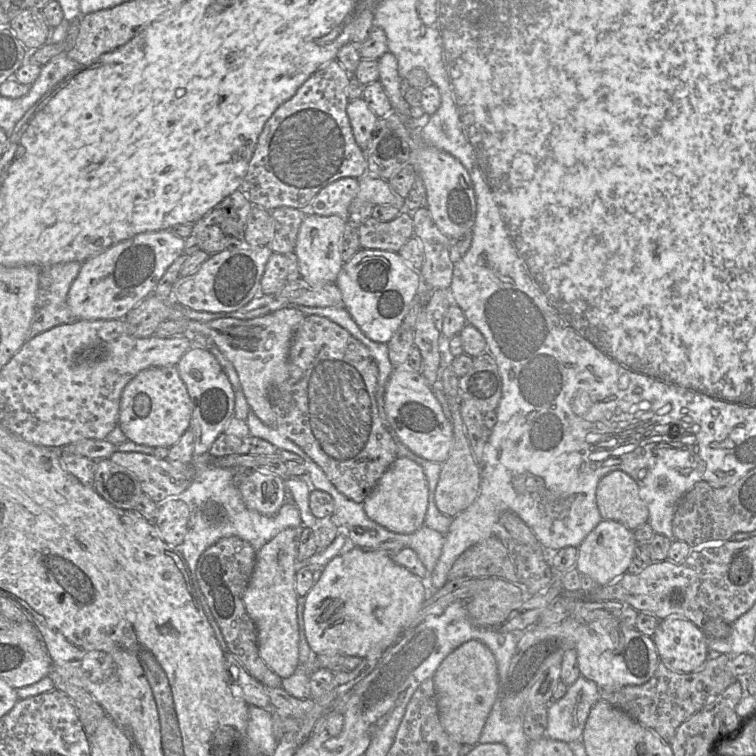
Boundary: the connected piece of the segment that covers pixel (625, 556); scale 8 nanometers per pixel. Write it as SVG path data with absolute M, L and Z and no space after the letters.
M602 519L578 547L575 568L600 586L608 585L615 577L628 572L629 565L635 557L635 545L633 531L617 521Z

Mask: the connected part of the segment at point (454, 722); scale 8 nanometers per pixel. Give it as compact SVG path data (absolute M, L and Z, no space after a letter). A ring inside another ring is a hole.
M467 641L441 662L433 680L445 731L462 745L477 745L499 691L497 662L492 651L481 641Z

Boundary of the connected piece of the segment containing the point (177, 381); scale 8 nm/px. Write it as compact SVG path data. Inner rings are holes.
M176 366L142 370L124 388L119 427L129 441L152 448L170 448L190 429L193 402Z

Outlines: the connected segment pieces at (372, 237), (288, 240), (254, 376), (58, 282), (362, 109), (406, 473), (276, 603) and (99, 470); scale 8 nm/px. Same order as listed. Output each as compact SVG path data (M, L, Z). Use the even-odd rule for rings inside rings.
M401 211L391 221L379 221L369 217L359 225L361 248L399 252L414 236L412 213Z
M278 207L271 212L274 220L274 236L267 247L273 253L289 254L294 252L301 223L306 213L291 207Z
M174 303L174 312L168 320L182 321L188 334L202 334L210 338L237 371L250 410L264 424L276 428L276 414L271 407L269 393L273 386L281 384L289 376L289 349L294 333L305 316L300 310L282 308L252 319L228 317L199 322L183 316Z
M71 261L41 268L28 340L55 326L77 320L67 304L67 294L82 263Z
M363 98L349 101L347 105L347 115L355 140L359 147L365 152L378 121L378 116L369 108Z
M398 457L384 472L363 501L369 519L397 534L411 534L424 525L428 507L428 484L420 465L408 457Z
M287 528L266 543L256 555L254 570L244 594L244 604L255 623L259 655L280 678L288 678L299 666L298 595L296 571L300 528Z
M109 459L96 461L94 489L108 503L123 510L134 510L143 494L137 476Z

